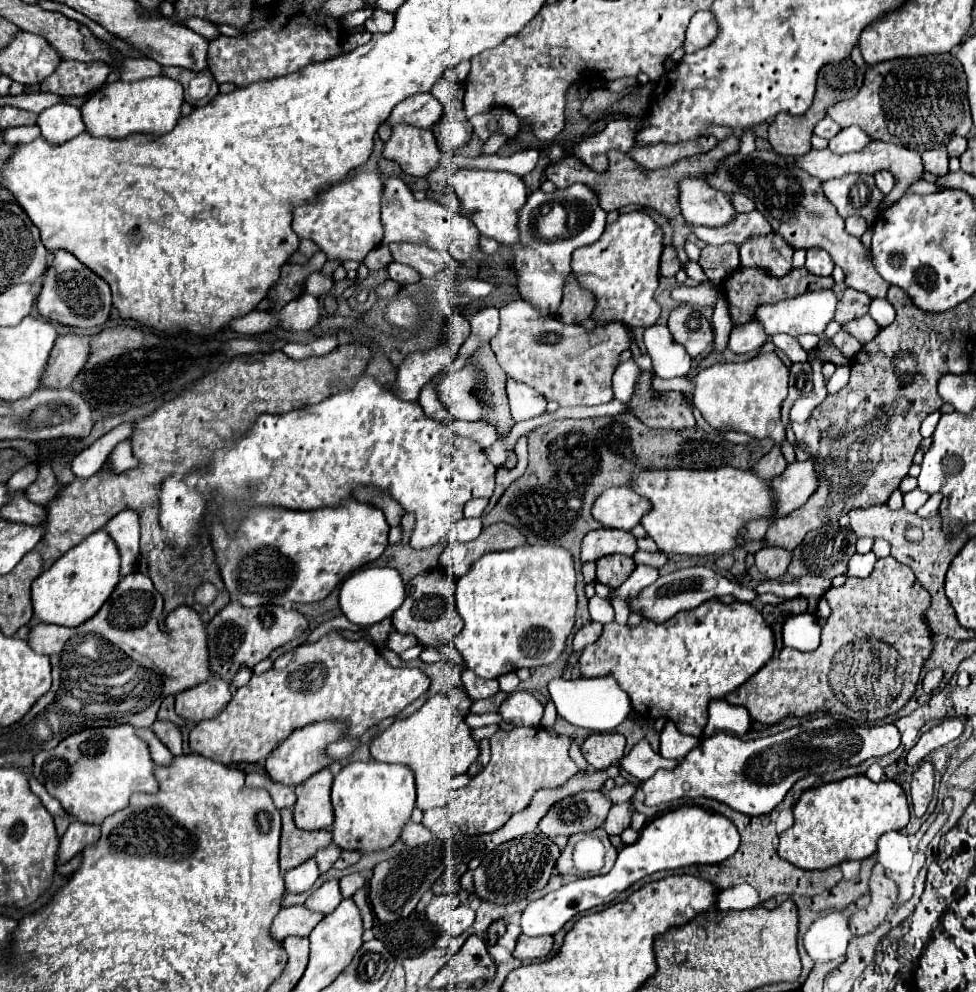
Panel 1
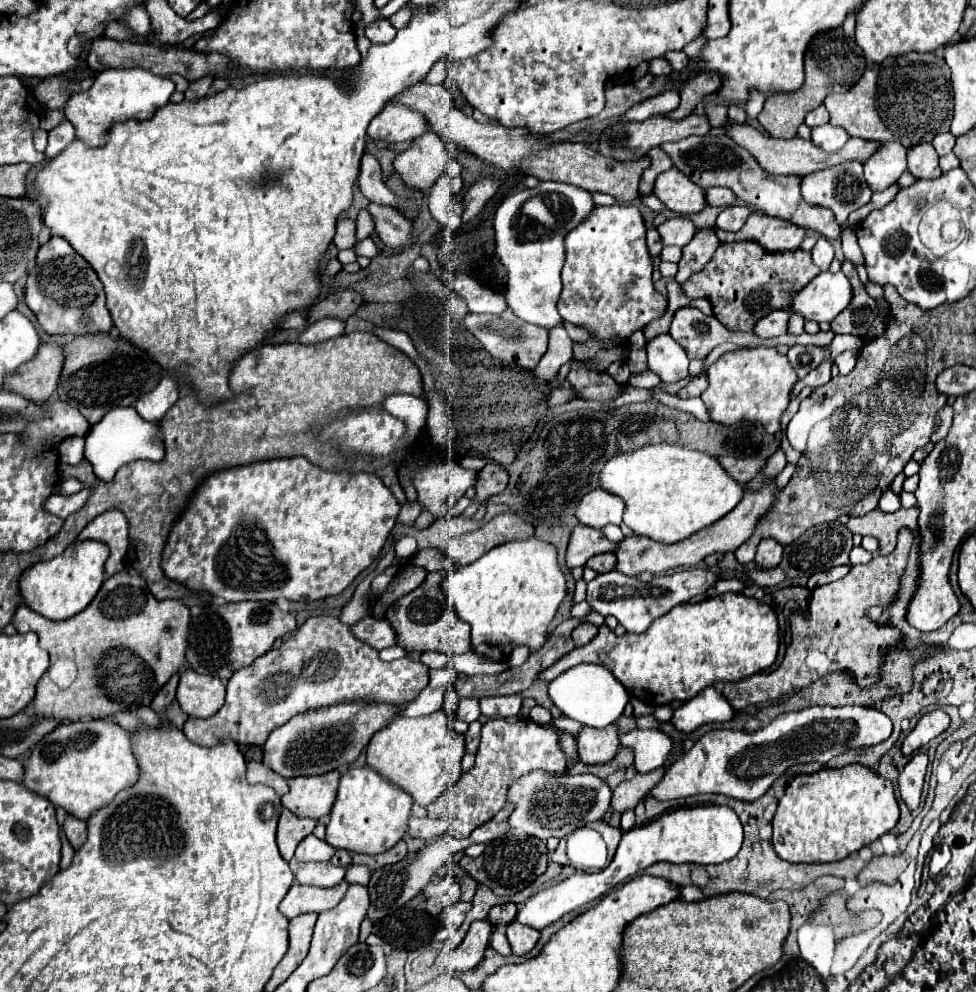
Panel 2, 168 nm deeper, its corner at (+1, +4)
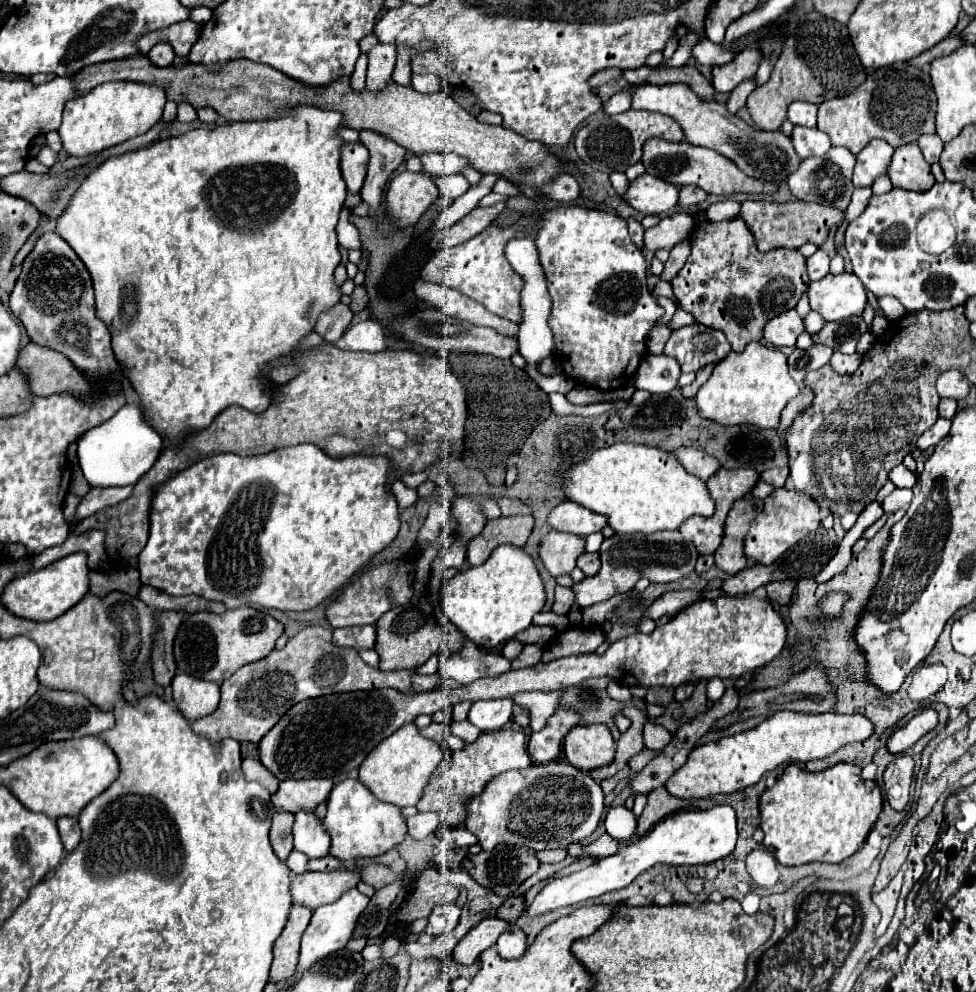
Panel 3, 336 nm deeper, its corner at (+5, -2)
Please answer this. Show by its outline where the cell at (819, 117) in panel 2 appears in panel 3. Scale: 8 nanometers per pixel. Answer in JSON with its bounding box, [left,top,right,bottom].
[788,101,818,127]

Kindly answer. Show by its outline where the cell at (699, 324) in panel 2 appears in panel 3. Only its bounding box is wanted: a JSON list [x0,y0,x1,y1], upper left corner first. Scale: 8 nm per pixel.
[664,323,732,373]

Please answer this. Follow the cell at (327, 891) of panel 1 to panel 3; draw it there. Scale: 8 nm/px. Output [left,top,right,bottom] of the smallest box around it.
[286,851,308,873]

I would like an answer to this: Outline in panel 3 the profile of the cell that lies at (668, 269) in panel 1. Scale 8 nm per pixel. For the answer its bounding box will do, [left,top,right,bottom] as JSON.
[626,217,644,249]

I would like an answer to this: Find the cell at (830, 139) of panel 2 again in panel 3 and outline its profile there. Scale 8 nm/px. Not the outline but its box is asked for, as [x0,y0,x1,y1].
[792,127,832,159]

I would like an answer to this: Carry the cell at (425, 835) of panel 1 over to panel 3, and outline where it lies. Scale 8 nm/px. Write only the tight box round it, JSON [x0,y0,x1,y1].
[406,811,440,839]

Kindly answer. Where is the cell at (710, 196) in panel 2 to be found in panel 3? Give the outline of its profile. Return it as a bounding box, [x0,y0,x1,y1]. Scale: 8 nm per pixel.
[678,185,706,207]

